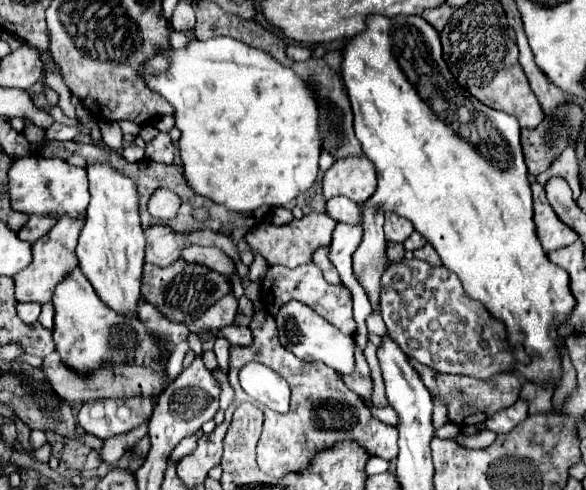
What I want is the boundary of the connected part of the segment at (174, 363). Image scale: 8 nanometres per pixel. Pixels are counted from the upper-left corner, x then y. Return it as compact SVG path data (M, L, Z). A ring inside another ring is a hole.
M182 342L182 344L178 344L178 348L176 348L176 352L172 354L172 358L168 360L168 374L176 380L178 378L178 374L182 372L182 358L184 358L184 354L190 350L190 344L188 342Z

